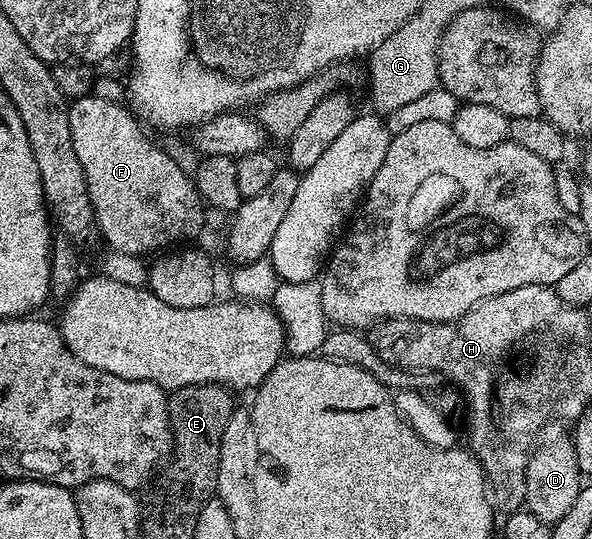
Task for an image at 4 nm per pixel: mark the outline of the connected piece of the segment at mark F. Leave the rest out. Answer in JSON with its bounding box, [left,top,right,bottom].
[68,96,206,256]

